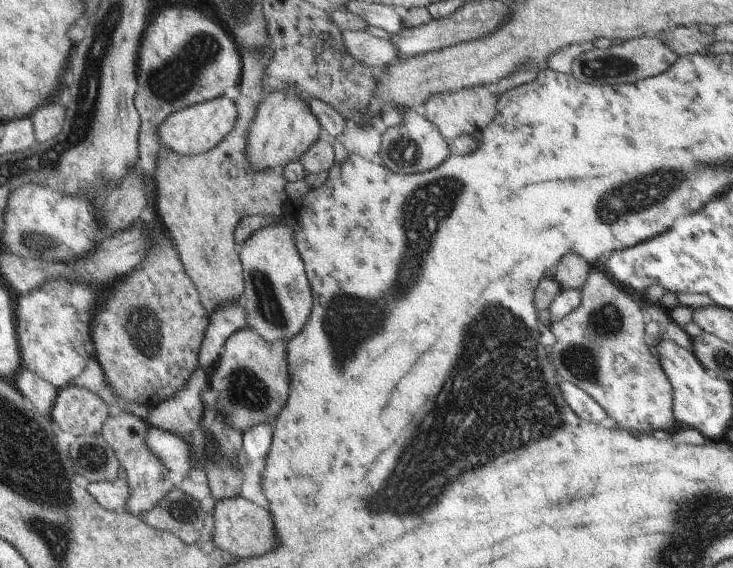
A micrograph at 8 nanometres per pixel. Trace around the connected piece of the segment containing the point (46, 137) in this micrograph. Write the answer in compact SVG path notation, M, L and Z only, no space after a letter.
M62 102L46 104L32 116L38 133L38 143L47 143L60 136L64 130L67 116L66 106Z

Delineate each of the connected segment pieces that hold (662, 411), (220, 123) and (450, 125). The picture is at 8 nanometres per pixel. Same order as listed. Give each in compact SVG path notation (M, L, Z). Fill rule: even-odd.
M597 261L592 266L592 272L590 272L589 280L586 282L585 286L581 290L581 303L578 308L575 308L573 311L570 311L567 315L564 315L562 318L553 321L551 324L550 330L552 334L556 337L556 344L551 348L553 352L553 359L551 363L556 372L562 381L568 381L576 385L578 388L581 388L584 392L587 392L598 404L601 404L604 407L604 410L607 410L608 416L614 418L618 422L620 428L626 428L626 430L632 430L632 432L648 432L648 430L668 430L676 424L674 420L674 388L666 376L664 366L660 362L660 358L656 358L646 342L646 326L644 326L644 314L642 314L642 308L638 304L638 300L634 296L630 296L628 292L624 292L618 284L612 282L612 276L610 276L604 269L603 264L600 261Z
M224 95L175 112L161 124L158 132L162 144L166 148L172 149L180 155L198 155L212 151L213 148L224 142L234 132L239 118L240 110L237 108L237 104L232 98Z
M488 85L463 88L460 91L450 91L444 94L436 94L424 103L424 116L433 121L438 129L442 129L442 136L452 142L462 134L474 135L482 132L497 116L497 102L500 95L490 92Z

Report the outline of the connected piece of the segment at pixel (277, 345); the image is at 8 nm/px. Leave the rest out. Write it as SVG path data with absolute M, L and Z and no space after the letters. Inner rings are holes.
M244 326L226 343L221 360L217 363L217 369L211 382L211 387L217 390L220 395L214 408L209 408L207 419L213 416L213 411L222 413L229 420L227 423L234 428L240 429L242 434L248 431L254 424L274 422L280 412L287 404L290 391L289 369L286 363L286 344L282 341L270 342L258 331Z

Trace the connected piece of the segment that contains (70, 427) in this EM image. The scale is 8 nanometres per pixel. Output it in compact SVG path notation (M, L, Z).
M70 385L60 390L59 399L52 412L52 418L65 432L75 435L95 435L102 432L106 421L111 417L111 406L97 392L78 385Z

